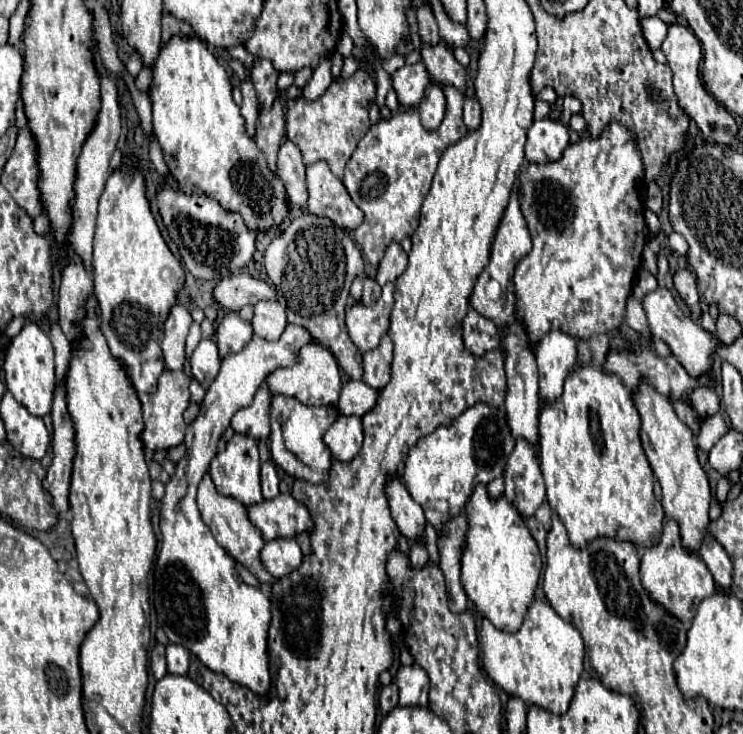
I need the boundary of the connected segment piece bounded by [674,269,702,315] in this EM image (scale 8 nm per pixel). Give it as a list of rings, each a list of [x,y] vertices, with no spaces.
[[[682,269],[674,275],[674,287],[676,287],[678,295],[682,297],[682,301],[688,305],[688,309],[694,315],[702,315],[700,295],[698,295],[698,289],[696,289],[696,279],[688,269]]]

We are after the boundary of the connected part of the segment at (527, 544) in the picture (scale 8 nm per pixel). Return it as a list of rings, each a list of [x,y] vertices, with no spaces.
[[[486,485],[476,487],[466,505],[466,515],[470,527],[466,533],[466,549],[462,553],[462,587],[478,613],[490,619],[496,629],[518,631],[530,603],[534,601],[534,591],[542,571],[536,541],[514,505],[504,497],[490,499]]]

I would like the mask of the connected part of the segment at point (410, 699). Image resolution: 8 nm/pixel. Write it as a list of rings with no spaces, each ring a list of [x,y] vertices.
[[[402,665],[396,673],[396,685],[400,691],[402,707],[408,707],[408,705],[426,707],[428,705],[428,675],[422,667]]]

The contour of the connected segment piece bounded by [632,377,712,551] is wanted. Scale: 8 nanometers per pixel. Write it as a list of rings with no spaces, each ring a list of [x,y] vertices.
[[[642,377],[636,391],[632,391],[634,407],[640,413],[640,439],[644,453],[650,461],[650,467],[656,475],[656,479],[662,485],[662,507],[666,517],[678,521],[682,545],[686,549],[696,551],[700,547],[702,535],[708,529],[708,509],[710,509],[710,487],[706,473],[702,471],[698,457],[696,457],[696,445],[694,435],[690,427],[680,421],[676,415],[672,403],[662,393],[654,391],[654,387]]]

